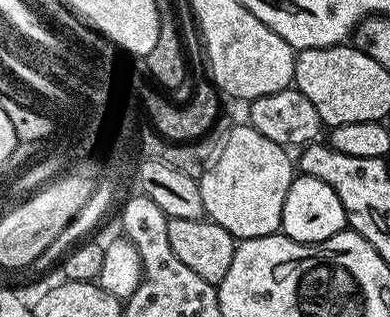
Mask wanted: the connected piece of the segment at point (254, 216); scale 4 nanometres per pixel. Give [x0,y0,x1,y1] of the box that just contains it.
[198,123,297,241]

